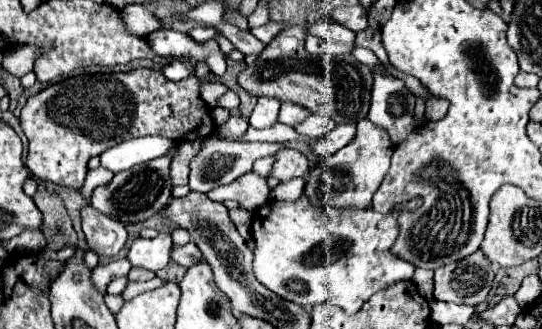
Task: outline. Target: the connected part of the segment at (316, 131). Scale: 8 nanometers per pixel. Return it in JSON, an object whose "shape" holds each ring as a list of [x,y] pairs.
{"shape":[[[310,115],[300,125],[296,125],[296,131],[304,133],[308,137],[320,139],[320,137],[328,135],[334,127],[336,127],[336,123],[332,119],[328,119],[328,117],[324,117],[324,115]]]}

